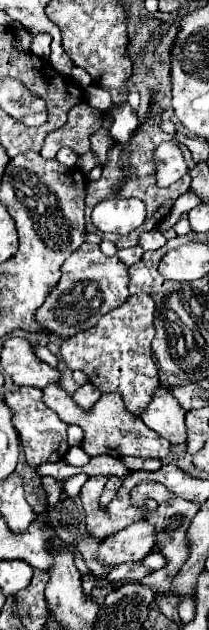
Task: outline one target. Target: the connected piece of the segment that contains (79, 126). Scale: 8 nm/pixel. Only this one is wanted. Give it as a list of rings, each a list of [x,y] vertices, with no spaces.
[[[87,102],[73,106],[69,110],[67,124],[53,130],[49,134],[49,138],[45,140],[45,144],[41,148],[41,156],[55,158],[55,154],[63,146],[69,146],[79,156],[89,152],[89,136],[101,128],[109,130],[113,124],[115,110],[117,110],[117,104],[111,104],[109,110],[97,110],[97,108],[89,106]]]

